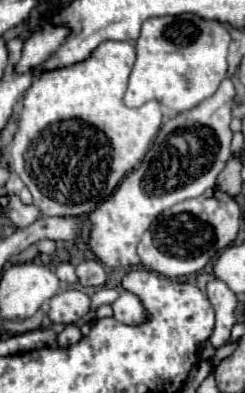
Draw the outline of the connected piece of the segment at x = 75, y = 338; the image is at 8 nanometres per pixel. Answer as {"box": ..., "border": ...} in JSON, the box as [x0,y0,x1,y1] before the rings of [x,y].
{"box":[58,325,80,349],"border":[[[68,325],[60,335],[58,335],[58,345],[60,345],[60,349],[68,349],[70,345],[74,345],[74,343],[78,343],[80,341],[80,329],[76,327],[76,325]]]}

